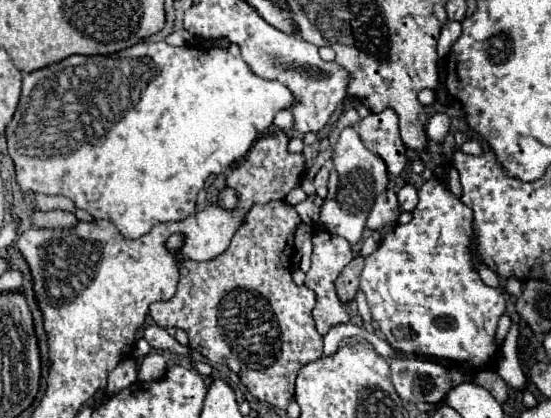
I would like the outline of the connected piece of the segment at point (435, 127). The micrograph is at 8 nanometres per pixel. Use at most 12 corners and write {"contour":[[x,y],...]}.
{"contour":[[434,114],[426,128],[430,140],[442,142],[448,128],[448,114]]}

